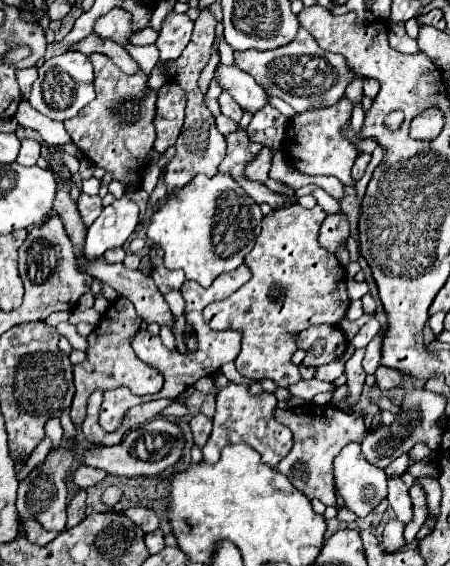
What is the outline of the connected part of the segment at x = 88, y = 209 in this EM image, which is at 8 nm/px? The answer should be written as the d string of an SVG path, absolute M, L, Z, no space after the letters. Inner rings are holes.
M81 193L79 201L77 201L77 207L79 207L81 219L83 219L83 223L85 223L87 227L89 227L89 225L99 217L99 213L103 211L101 197L99 197L99 195L87 195L87 193Z

